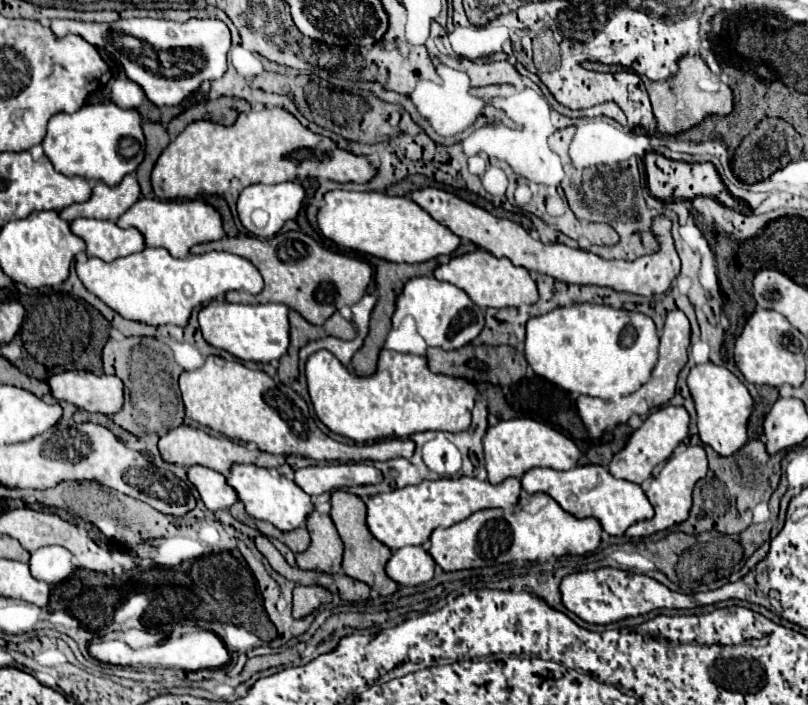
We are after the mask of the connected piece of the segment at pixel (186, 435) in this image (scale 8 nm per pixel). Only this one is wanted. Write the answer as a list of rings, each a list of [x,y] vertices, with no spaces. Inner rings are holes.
[[[178,426],[174,430],[170,430],[166,436],[160,438],[158,442],[158,448],[160,448],[160,454],[162,454],[162,460],[164,462],[172,462],[172,464],[180,464],[180,466],[208,466],[220,474],[228,474],[232,464],[240,464],[240,462],[246,462],[246,464],[254,464],[254,466],[264,466],[264,468],[278,468],[280,466],[280,456],[274,456],[274,454],[268,454],[268,452],[262,452],[258,448],[250,450],[246,448],[244,444],[238,444],[238,442],[232,442],[228,438],[216,438],[216,436],[210,436],[202,430],[196,430],[196,428],[190,428],[190,426]]]

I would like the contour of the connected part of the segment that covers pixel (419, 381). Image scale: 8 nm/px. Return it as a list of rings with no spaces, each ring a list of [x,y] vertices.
[[[328,350],[314,352],[306,362],[306,380],[308,392],[316,410],[316,416],[336,434],[346,436],[354,442],[374,442],[380,438],[406,438],[426,430],[442,432],[464,432],[472,422],[472,408],[478,396],[478,388],[464,378],[440,376],[428,370],[428,360],[424,356],[400,354],[392,350],[382,350],[378,360],[378,370],[372,376],[354,376],[350,374],[336,356]]]

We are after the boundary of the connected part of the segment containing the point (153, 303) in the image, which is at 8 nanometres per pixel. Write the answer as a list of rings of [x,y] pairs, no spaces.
[[[144,248],[126,258],[116,258],[114,262],[104,262],[100,258],[78,260],[76,272],[86,290],[98,296],[122,318],[150,326],[186,326],[192,310],[216,296],[230,290],[260,294],[264,288],[258,268],[250,260],[230,252],[206,252],[188,258],[174,258],[166,248]]]

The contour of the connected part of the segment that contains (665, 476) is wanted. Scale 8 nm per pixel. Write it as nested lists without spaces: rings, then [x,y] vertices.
[[[698,444],[698,446],[678,448],[672,454],[672,458],[664,464],[660,474],[654,476],[650,480],[648,488],[646,488],[646,496],[648,496],[648,500],[652,500],[656,516],[630,526],[626,530],[626,536],[628,538],[644,538],[644,536],[652,536],[654,532],[660,532],[660,530],[666,530],[666,528],[670,528],[674,524],[684,522],[688,518],[688,512],[690,512],[690,506],[692,506],[692,488],[700,478],[706,476],[706,472],[708,472],[708,456],[706,456],[704,446]]]

